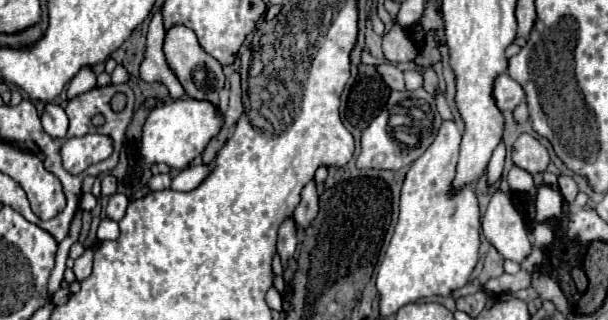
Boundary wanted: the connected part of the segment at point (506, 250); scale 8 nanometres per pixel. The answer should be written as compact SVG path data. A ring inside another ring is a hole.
M497 190L491 196L487 212L483 216L483 236L497 252L515 264L521 264L531 254L531 242L527 226L515 206L511 204L509 194Z

